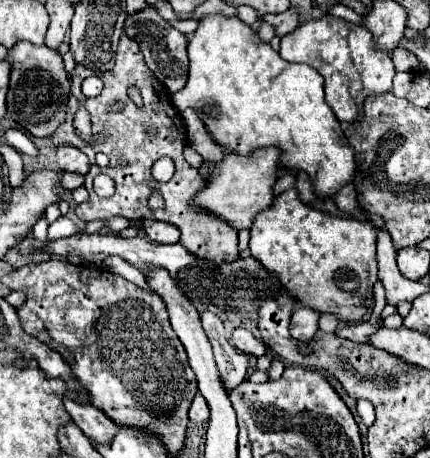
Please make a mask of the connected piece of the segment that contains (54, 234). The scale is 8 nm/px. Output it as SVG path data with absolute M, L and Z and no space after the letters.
M60 217L58 221L54 221L48 229L48 241L60 239L60 237L70 237L70 235L76 235L76 225L72 225L72 221L66 217Z

